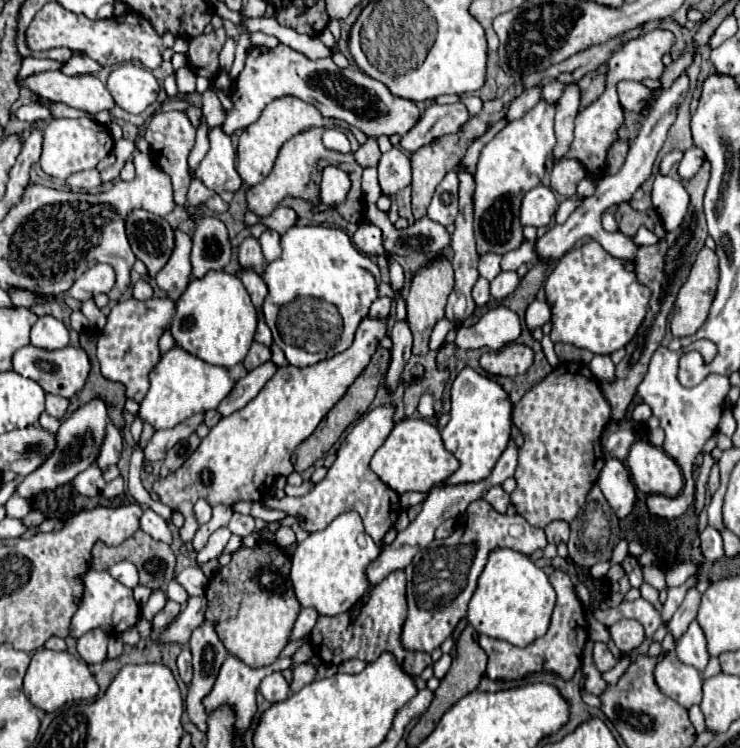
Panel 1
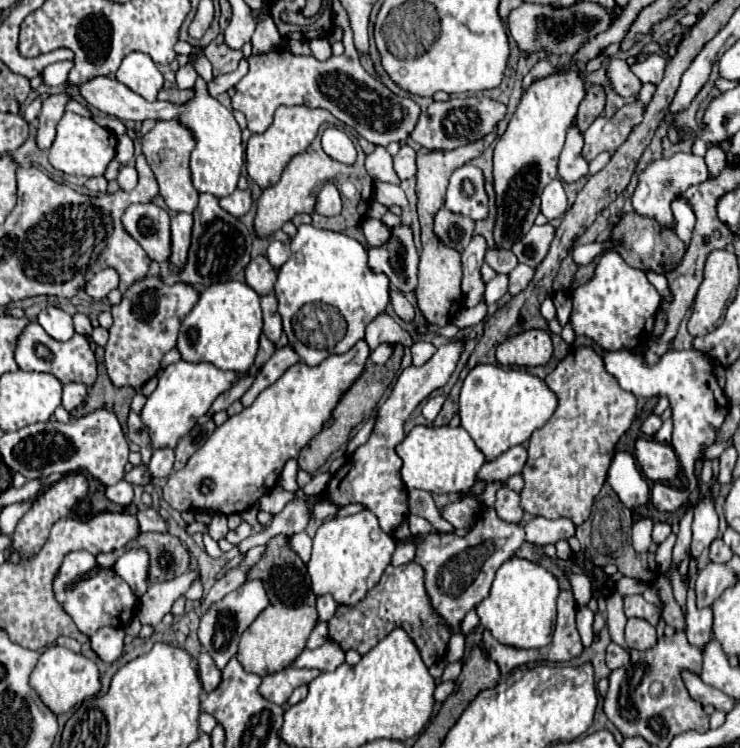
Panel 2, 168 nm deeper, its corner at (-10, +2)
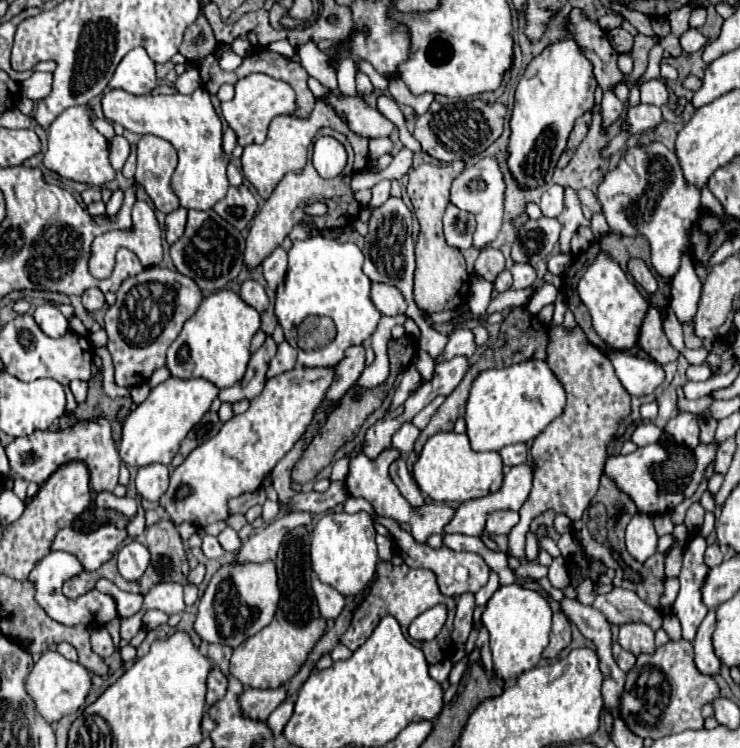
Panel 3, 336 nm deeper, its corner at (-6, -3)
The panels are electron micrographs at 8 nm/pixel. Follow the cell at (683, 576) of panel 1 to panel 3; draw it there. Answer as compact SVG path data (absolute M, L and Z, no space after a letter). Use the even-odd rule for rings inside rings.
M716 544L708 546L708 550L706 550L706 564L708 564L710 568L712 568L712 566L718 566L723 560L724 556L722 556L722 552Z

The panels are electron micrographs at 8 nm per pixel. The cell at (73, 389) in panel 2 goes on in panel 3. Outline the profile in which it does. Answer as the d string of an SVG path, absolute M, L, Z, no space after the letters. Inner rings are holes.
M74 380L74 382L70 382L70 390L72 390L72 394L74 394L76 402L80 404L80 402L84 402L84 400L86 400L88 384L86 384L86 382L82 382L82 380Z

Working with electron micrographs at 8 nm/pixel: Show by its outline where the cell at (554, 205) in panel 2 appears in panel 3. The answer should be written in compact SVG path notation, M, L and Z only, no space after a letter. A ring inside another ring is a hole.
M550 186L540 200L540 210L548 218L556 218L562 212L564 206L564 188L562 186Z

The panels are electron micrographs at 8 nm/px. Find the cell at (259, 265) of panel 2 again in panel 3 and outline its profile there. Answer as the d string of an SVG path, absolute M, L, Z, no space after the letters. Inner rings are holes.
M246 280L240 288L240 296L246 304L256 308L258 312L264 312L268 308L268 296L266 290L256 280Z

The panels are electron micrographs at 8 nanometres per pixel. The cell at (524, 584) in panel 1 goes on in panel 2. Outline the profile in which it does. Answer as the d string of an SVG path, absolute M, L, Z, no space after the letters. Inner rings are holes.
M512 557L496 571L490 595L480 601L476 609L480 627L490 629L502 645L516 649L540 649L552 641L558 591L558 581L552 573L534 561Z

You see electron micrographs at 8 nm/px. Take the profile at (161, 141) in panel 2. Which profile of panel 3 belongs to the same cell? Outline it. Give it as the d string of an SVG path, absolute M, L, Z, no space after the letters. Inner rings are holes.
M146 134L138 142L136 182L148 192L156 210L170 214L180 208L178 196L170 186L170 178L178 166L178 154L170 142L160 136Z

